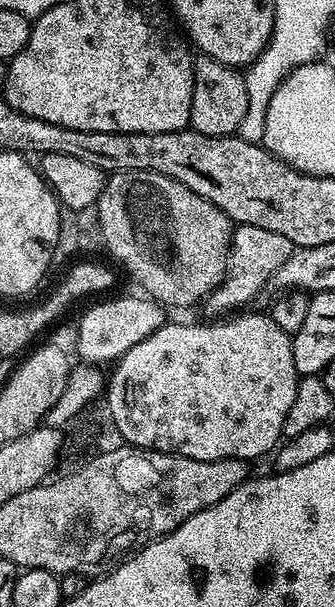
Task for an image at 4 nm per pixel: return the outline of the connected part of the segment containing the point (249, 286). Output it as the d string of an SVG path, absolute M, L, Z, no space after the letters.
M249 224L239 225L232 236L232 247L228 255L228 273L224 275L224 281L221 282L219 288L215 292L211 292L206 301L208 312L212 315L209 317L216 318L221 315L221 313L219 314L220 304L224 308L236 308L232 310L240 310L248 306L243 306L243 304L250 303L267 284L273 283L276 271L280 269L282 262L291 258L293 251L294 246L290 242L290 238L285 238L282 234L274 234L274 230L262 230L262 226L250 226Z

